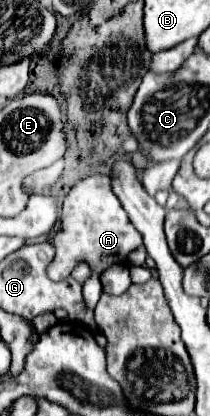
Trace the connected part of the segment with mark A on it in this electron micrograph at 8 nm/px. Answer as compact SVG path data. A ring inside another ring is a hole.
M92 172L72 186L62 204L60 230L52 236L52 242L56 246L56 258L46 268L50 278L68 278L78 260L104 272L112 264L124 264L126 256L142 244L140 232L134 228L112 190L112 178L100 172Z

